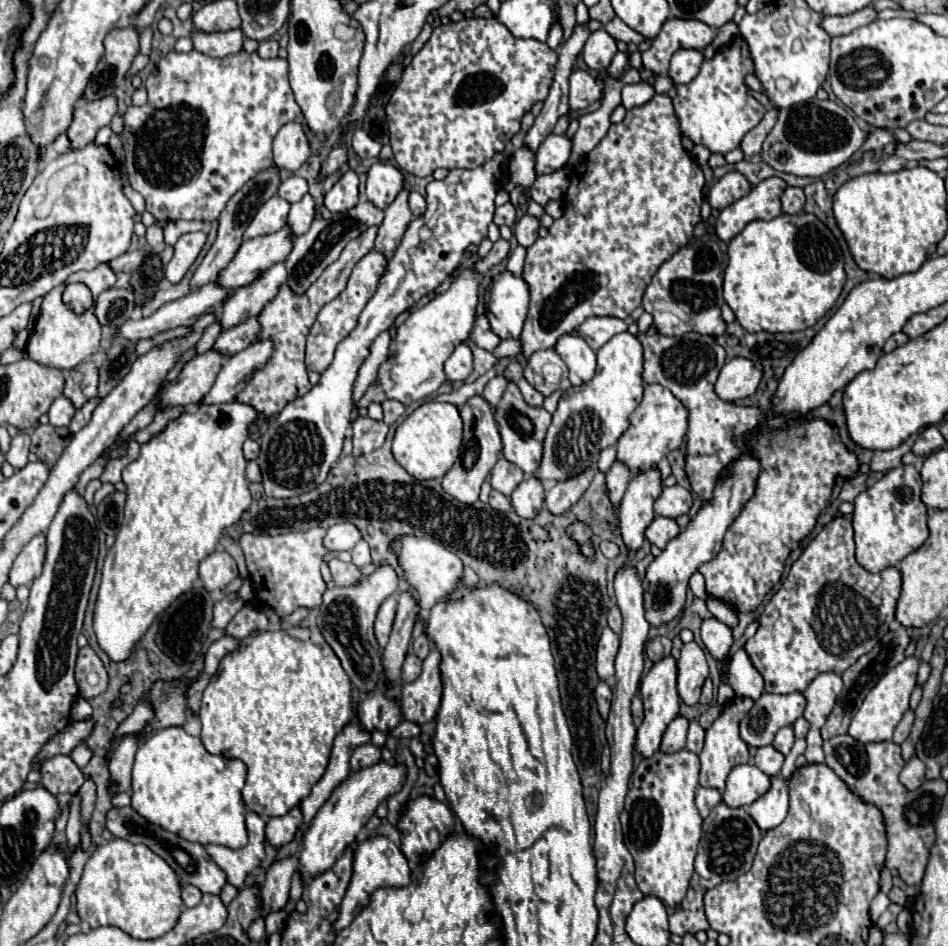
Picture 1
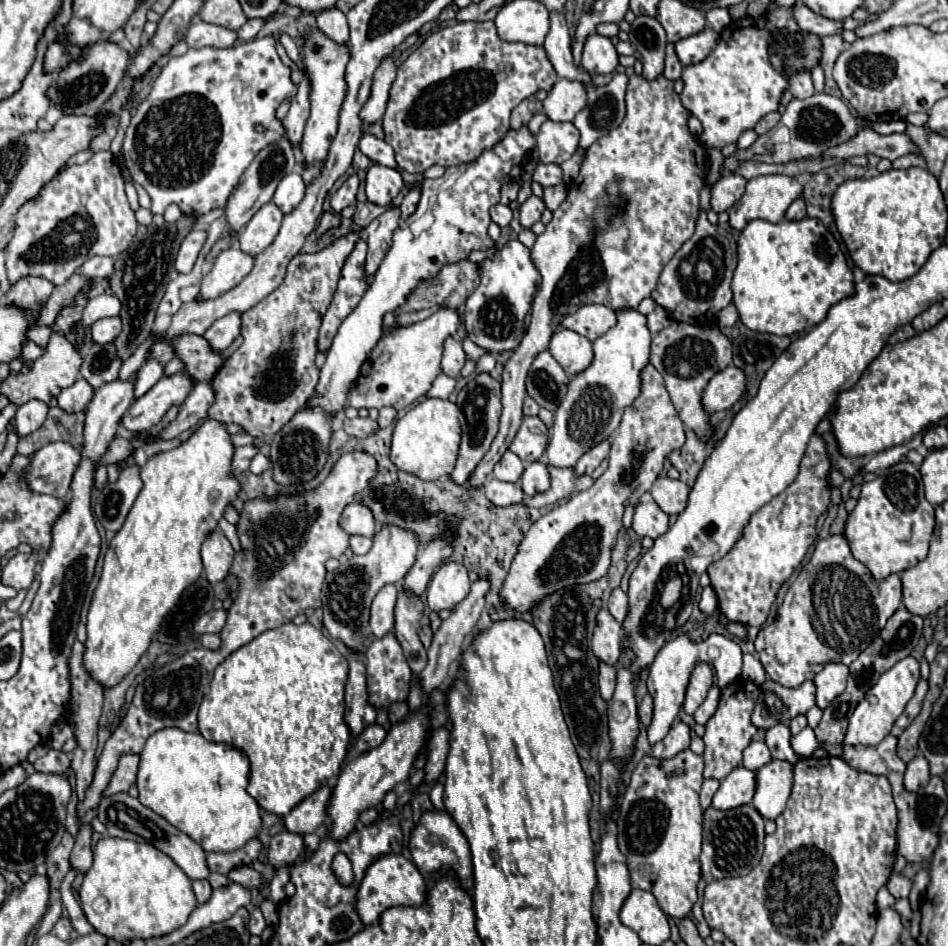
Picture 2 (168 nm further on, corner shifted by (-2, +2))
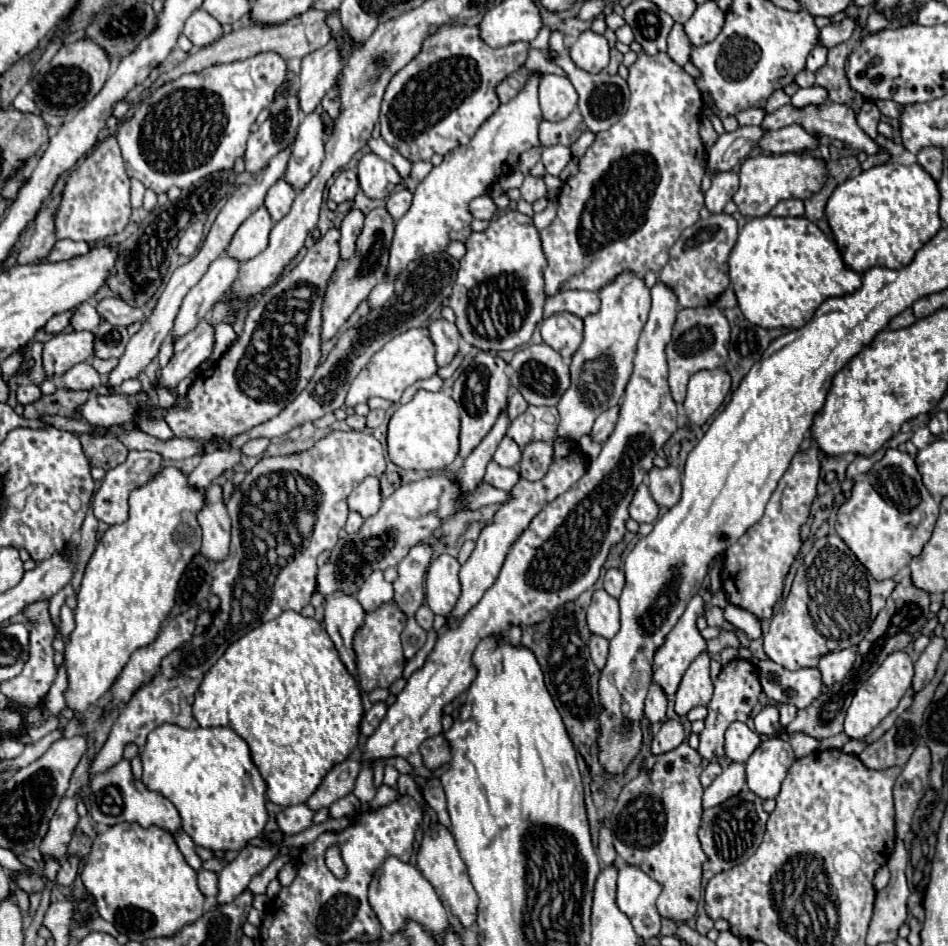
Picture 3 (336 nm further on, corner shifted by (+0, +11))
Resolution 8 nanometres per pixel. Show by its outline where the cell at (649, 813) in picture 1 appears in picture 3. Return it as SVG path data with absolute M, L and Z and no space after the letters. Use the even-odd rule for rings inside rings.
M686 741L670 753L644 759L636 779L624 785L610 815L614 849L618 857L640 867L664 889L658 897L658 911L674 923L688 923L696 915L700 899L702 865L706 855L698 841L702 819L702 757Z

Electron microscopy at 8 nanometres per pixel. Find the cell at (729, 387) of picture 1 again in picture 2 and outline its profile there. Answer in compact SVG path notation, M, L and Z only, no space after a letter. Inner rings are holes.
M730 364L724 370L716 372L716 376L708 382L702 404L710 414L718 412L718 410L726 410L740 400L744 390L746 390L744 370Z

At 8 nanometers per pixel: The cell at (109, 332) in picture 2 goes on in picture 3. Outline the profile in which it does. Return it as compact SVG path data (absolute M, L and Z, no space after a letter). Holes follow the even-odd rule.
M80 303L76 313L72 315L70 327L74 331L94 331L100 325L100 315L96 313L96 309L90 303Z

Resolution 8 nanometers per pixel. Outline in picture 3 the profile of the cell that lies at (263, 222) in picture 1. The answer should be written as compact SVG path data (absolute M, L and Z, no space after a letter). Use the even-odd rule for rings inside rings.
M260 207L238 227L226 249L226 255L236 261L248 261L260 255L268 245L272 225L274 223L270 219L270 213L264 207Z

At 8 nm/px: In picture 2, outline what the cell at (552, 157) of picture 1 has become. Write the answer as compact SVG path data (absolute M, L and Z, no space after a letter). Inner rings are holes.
M546 120L536 136L536 146L542 164L562 164L578 148L578 130L572 122L550 122Z

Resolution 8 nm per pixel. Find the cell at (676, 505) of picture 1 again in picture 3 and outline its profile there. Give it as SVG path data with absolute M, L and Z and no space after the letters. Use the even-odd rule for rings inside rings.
M668 465L664 469L654 467L652 473L648 473L648 489L654 497L654 501L662 507L672 507L676 501L680 501L680 473L676 467Z

